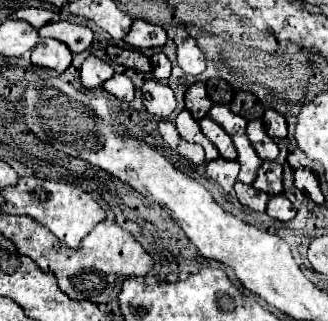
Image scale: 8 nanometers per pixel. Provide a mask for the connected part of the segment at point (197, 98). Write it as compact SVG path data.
M195 82L187 88L185 92L185 108L191 112L191 116L195 120L201 120L209 114L209 108L213 106L213 102L207 96L205 84L203 82Z

